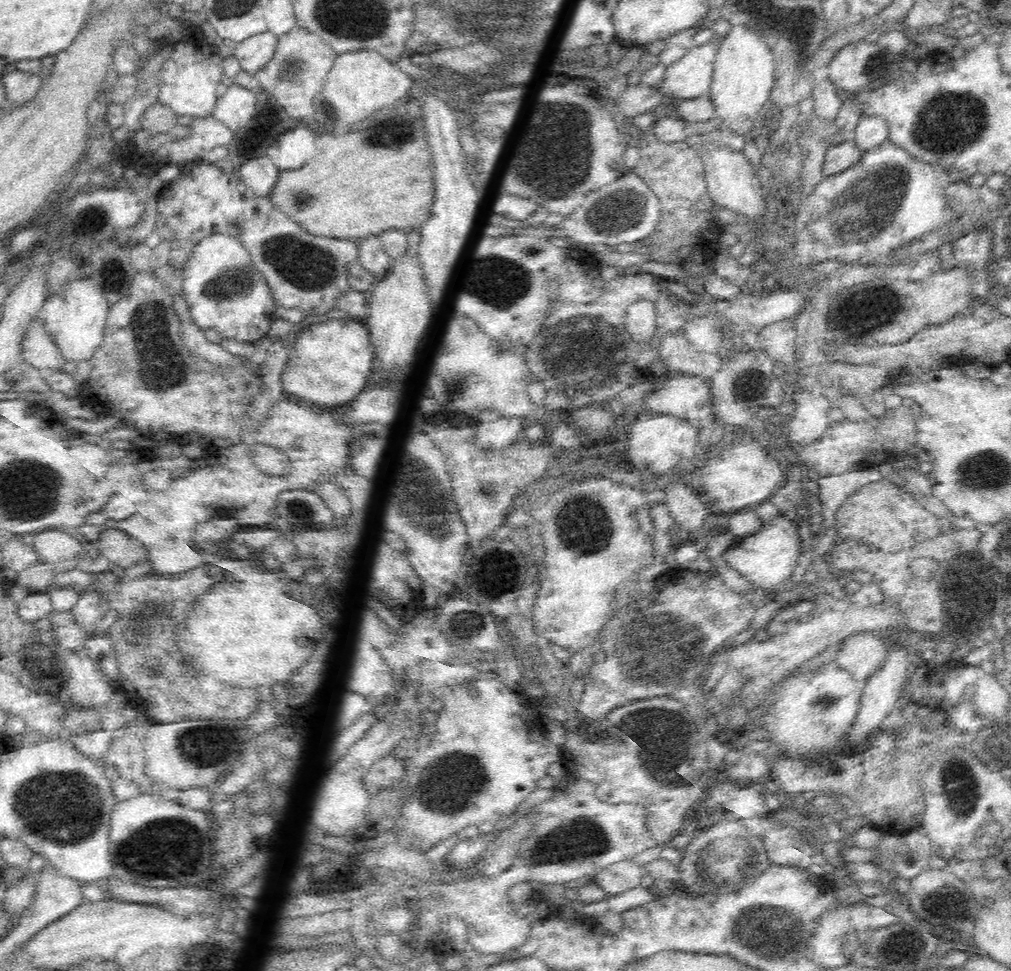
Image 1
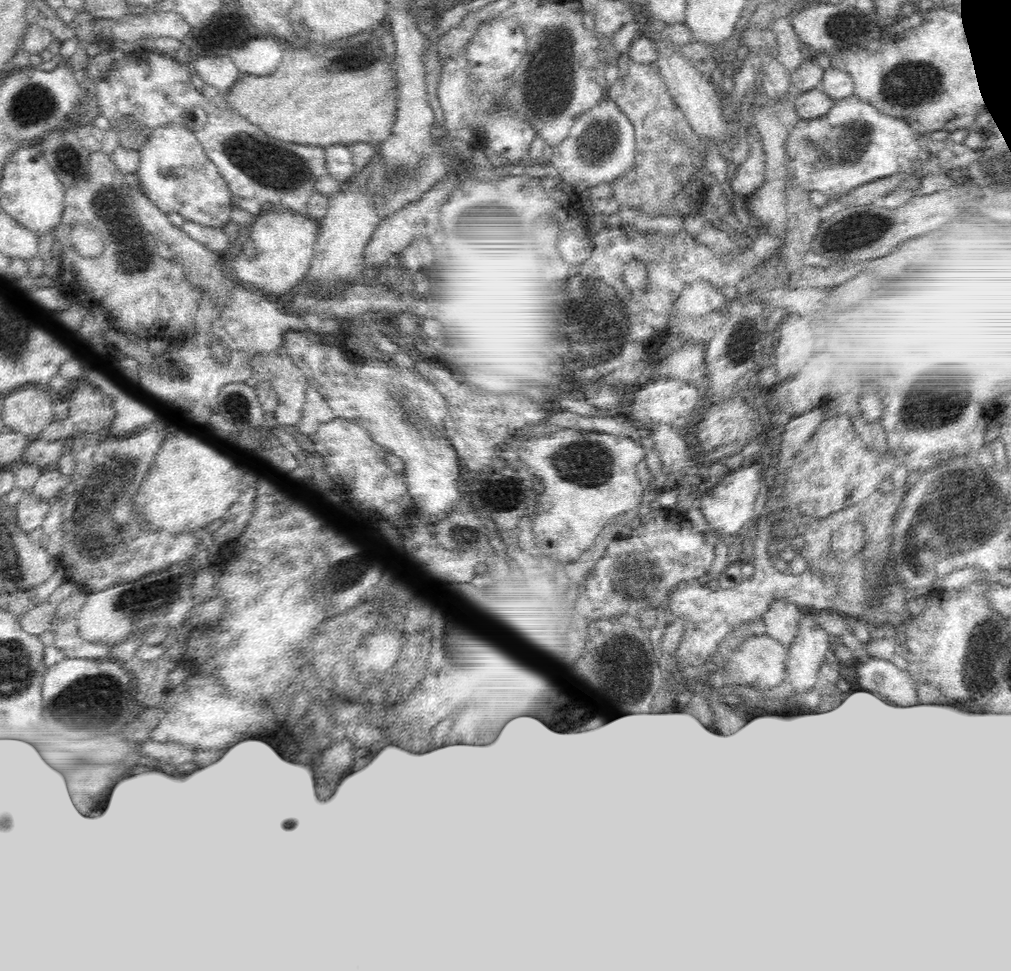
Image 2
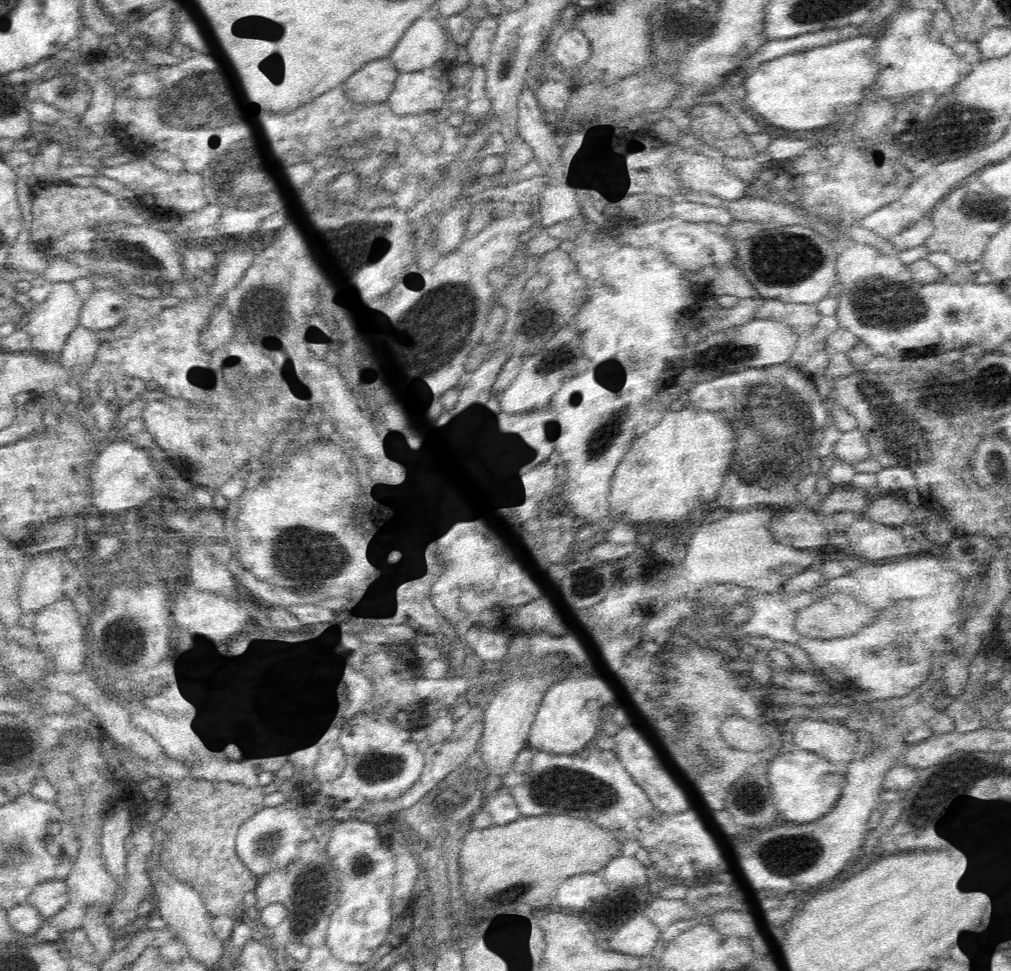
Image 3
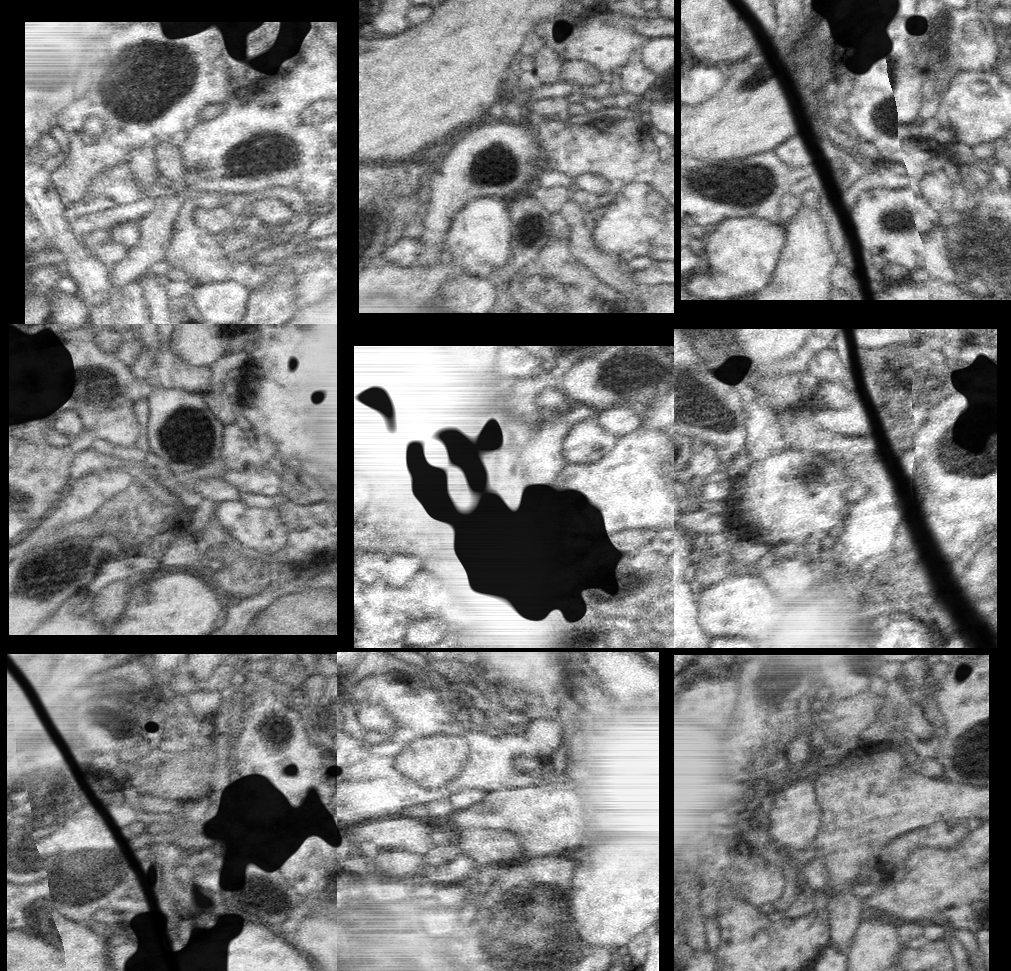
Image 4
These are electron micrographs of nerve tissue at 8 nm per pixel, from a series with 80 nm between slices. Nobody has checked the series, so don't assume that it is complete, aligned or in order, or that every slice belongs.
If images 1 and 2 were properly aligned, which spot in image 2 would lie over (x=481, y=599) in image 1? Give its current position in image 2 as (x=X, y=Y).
(x=477, y=515)

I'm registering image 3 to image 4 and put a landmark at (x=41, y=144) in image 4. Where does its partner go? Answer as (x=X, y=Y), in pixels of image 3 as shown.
(x=546, y=247)

